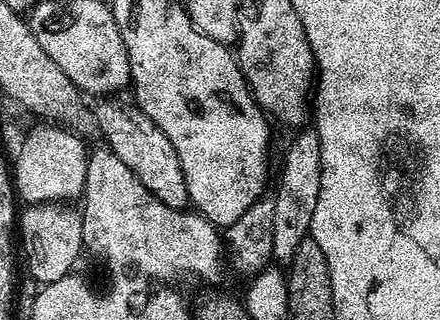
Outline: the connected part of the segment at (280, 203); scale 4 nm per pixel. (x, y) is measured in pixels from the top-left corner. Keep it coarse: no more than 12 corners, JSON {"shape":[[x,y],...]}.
{"shape":[[295,131],[272,196],[272,254],[289,265],[320,198],[320,138]]}

